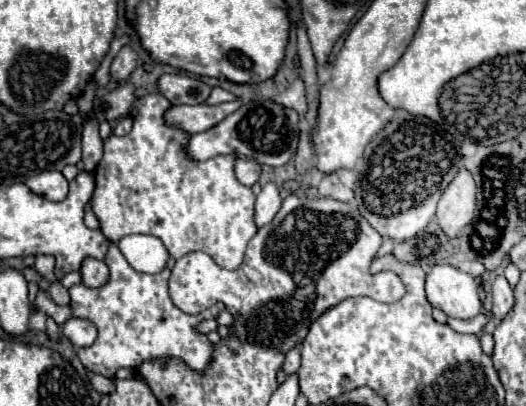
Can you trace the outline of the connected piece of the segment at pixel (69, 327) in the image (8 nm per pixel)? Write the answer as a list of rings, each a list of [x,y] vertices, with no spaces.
[[[69,318],[65,324],[63,324],[63,336],[77,348],[83,348],[83,346],[91,346],[97,338],[97,328],[89,322],[89,320],[83,320],[83,318]]]

